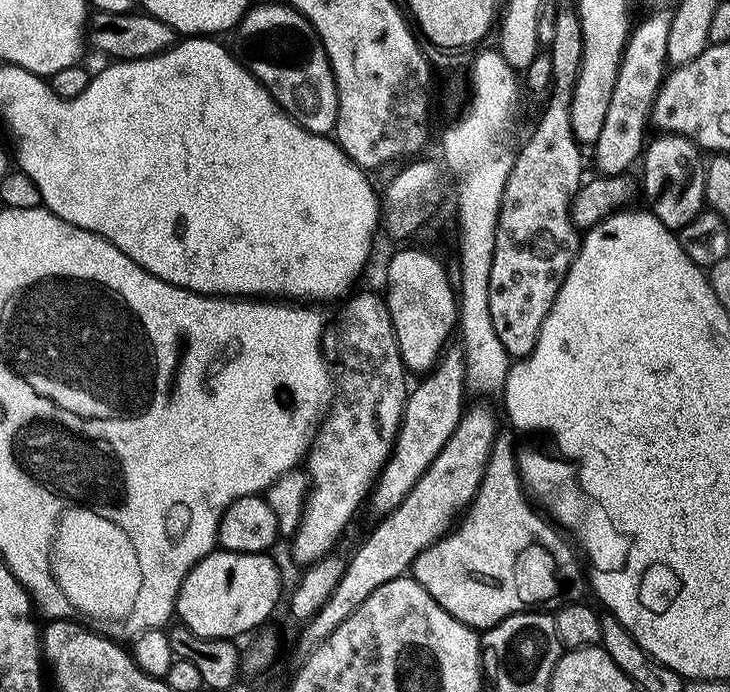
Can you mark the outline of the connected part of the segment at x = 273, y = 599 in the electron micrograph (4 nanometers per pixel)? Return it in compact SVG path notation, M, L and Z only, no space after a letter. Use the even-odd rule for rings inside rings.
M213 550L189 570L176 599L175 615L183 627L202 638L230 640L256 628L280 600L280 568L263 552Z

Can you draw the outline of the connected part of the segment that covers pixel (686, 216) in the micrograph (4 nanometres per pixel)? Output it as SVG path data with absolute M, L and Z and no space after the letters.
M659 133L647 141L642 153L642 184L647 207L664 226L678 232L704 210L705 163L700 149L692 140L676 133Z

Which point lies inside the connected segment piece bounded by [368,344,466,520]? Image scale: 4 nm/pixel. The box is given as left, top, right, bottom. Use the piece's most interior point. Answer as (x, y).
(434, 408)

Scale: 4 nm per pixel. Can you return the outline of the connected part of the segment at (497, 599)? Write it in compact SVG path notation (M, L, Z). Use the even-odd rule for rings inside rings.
M504 434L497 435L482 482L462 519L455 525L456 532L441 535L435 544L428 545L418 553L410 569L412 579L428 591L430 598L434 598L434 602L438 602L446 614L477 630L490 629L516 612L544 606L547 600L568 602L579 597L576 595L586 588L586 572L580 569L581 557L573 541L563 531L560 533L556 529L559 527L547 515L539 516L532 509L531 502L518 464L516 468L516 448L511 438Z

